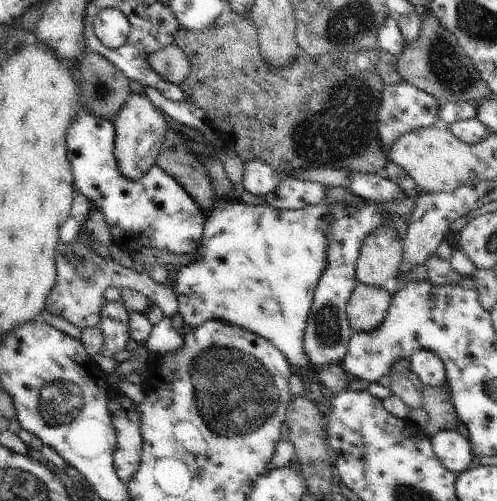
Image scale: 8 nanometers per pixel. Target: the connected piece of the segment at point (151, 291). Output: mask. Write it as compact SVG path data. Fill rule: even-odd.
M79 231L75 243L71 245L57 245L57 275L49 295L47 295L46 309L53 315L59 315L72 323L79 329L92 328L98 325L101 318L101 311L108 301L105 300L105 291L109 287L117 287L117 289L133 289L143 293L150 301L160 307L165 317L171 317L178 312L178 301L173 291L173 287L168 284L161 285L155 283L149 277L148 270L137 272L133 269L119 265L117 261L111 259L103 259L91 249L94 242L87 247L85 239L89 237L89 233Z

